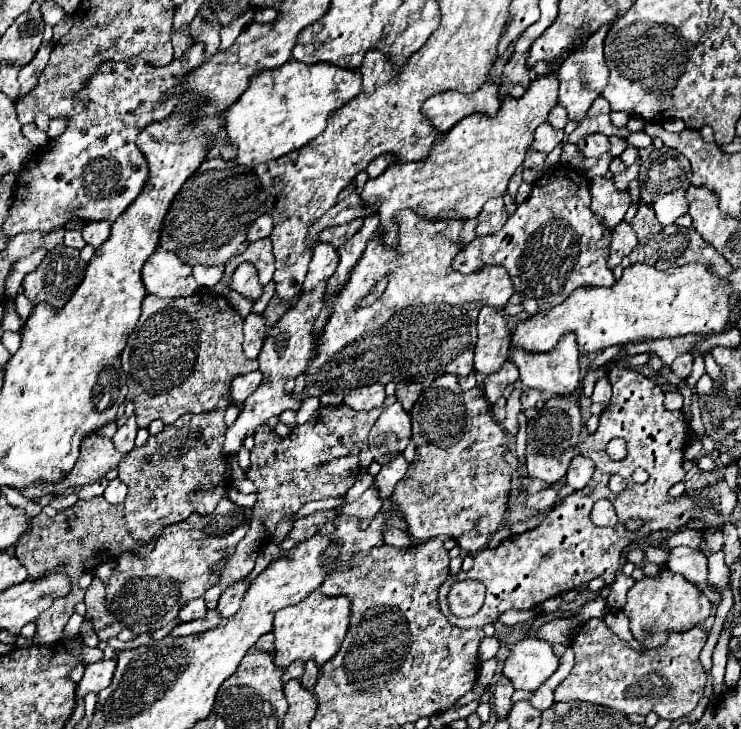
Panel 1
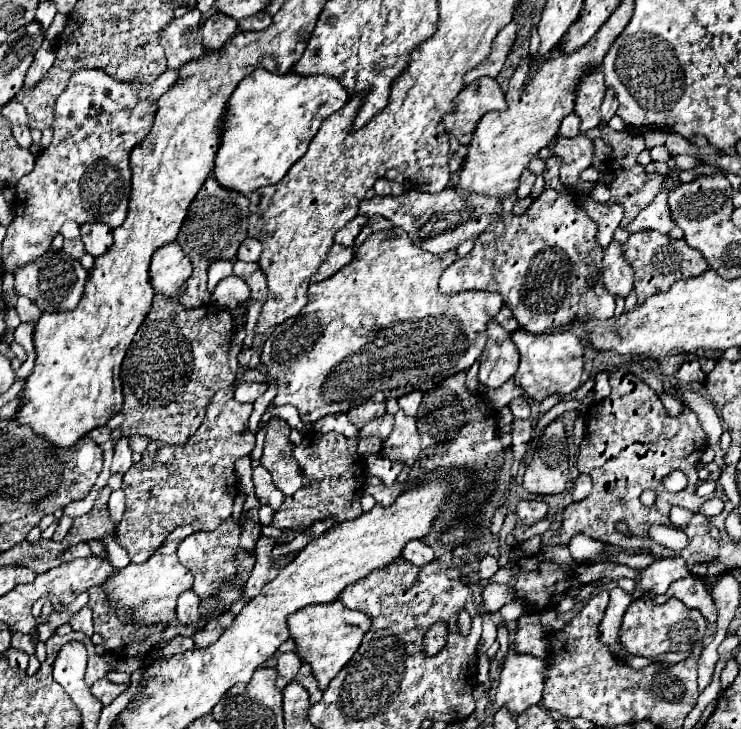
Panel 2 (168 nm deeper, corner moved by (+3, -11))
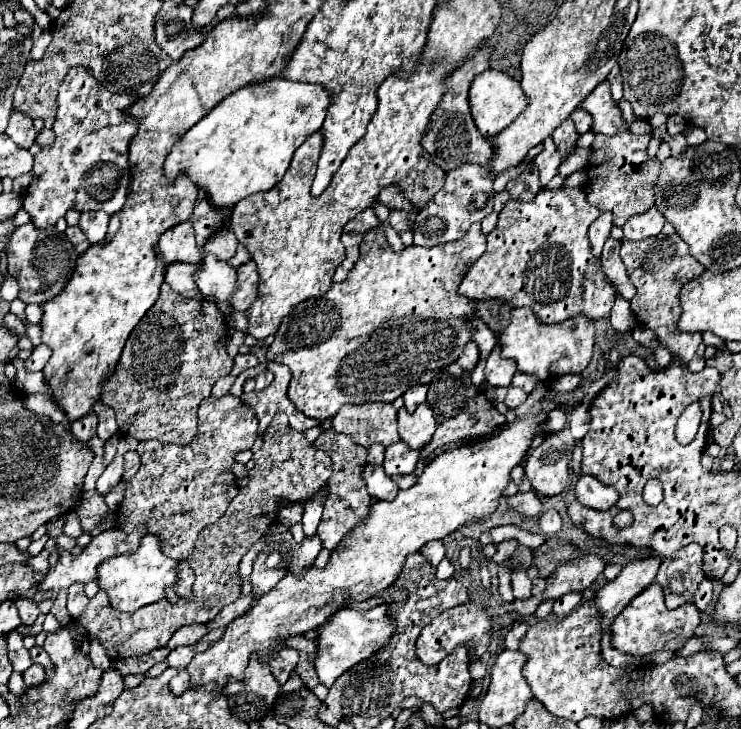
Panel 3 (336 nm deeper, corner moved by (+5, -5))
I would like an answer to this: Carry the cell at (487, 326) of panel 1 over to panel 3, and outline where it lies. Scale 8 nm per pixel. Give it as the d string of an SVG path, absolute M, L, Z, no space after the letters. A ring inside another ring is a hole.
M496 346L486 362L486 382L493 387L509 387L516 370L518 370L516 362L512 358L502 358L500 350Z

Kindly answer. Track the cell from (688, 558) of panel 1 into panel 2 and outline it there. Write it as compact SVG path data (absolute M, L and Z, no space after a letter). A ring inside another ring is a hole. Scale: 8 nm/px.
M660 558L652 566L640 572L640 578L636 580L634 598L640 598L640 594L648 590L656 594L664 594L674 580L686 578L688 574L690 570L682 558Z

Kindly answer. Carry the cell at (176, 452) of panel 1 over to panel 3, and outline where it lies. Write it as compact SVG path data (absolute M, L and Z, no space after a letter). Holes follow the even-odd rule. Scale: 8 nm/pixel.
M226 394L222 398L204 398L198 408L198 434L194 440L186 446L172 446L172 444L160 444L158 440L146 440L140 442L136 452L142 458L142 466L138 474L126 484L126 496L120 504L120 510L116 514L118 528L124 532L134 530L136 526L146 524L148 532L154 534L160 540L160 548L166 556L174 560L186 560L192 550L194 542L200 534L200 530L212 522L216 522L228 508L228 504L238 494L236 476L230 472L230 466L234 464L234 454L240 450L248 450L252 442L256 440L258 420L256 414L250 412L248 406L240 402L240 398Z

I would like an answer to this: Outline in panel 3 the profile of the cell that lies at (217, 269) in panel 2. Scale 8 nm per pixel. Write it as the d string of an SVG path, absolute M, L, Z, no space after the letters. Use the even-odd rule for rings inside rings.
M220 230L218 234L214 234L214 238L208 238L208 242L204 244L204 252L206 254L214 254L218 260L228 262L234 252L236 252L238 240L234 236L232 230Z

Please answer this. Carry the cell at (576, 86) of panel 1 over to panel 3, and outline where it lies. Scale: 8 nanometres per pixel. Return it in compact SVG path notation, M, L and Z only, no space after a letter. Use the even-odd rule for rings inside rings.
M608 80L600 82L598 88L594 88L592 94L580 106L594 116L592 132L614 136L618 130L630 128L622 118L622 110L618 106L618 102L614 102L612 96L610 96Z

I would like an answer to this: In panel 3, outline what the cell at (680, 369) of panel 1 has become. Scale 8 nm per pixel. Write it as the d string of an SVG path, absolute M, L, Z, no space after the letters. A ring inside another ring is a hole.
M700 344L698 346L698 350L696 350L696 354L692 356L692 360L688 362L688 368L692 370L692 372L698 372L698 370L702 370L706 364L704 364L704 350L706 350L706 344Z

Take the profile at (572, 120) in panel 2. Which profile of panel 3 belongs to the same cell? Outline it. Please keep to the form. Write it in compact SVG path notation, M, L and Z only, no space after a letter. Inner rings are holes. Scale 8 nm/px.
M582 108L574 110L570 118L574 120L574 124L576 124L576 132L578 132L578 134L584 134L584 132L588 132L588 130L592 128L592 116L590 116L586 110L582 110Z

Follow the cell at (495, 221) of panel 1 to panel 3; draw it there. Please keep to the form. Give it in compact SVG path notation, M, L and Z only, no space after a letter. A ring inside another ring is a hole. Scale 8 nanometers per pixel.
M462 164L446 174L444 188L418 212L414 224L414 244L434 246L456 242L462 236L466 236L468 228L474 222L482 222L492 212L492 206L494 206L494 190L490 172L478 164Z

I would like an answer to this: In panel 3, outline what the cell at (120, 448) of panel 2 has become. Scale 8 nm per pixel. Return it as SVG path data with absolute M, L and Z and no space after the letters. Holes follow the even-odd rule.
M116 456L116 458L106 466L106 470L102 472L102 476L100 476L98 482L96 482L96 490L98 490L98 494L106 496L114 486L120 484L122 468L124 468L124 458L122 458L122 456Z

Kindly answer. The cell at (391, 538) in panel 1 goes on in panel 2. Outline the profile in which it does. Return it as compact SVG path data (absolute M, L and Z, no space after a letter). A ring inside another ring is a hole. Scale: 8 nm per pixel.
M410 540L404 548L402 548L402 558L416 564L416 566L422 566L422 564L428 564L432 558L434 558L434 552L430 546L426 546L424 542L420 540Z

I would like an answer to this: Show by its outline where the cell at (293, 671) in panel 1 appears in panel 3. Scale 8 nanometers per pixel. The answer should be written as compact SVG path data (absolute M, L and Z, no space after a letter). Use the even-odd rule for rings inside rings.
M280 648L278 652L270 654L268 664L272 668L272 674L274 674L276 682L284 684L284 682L288 682L290 674L294 672L294 668L298 664L298 652L292 650L292 648Z

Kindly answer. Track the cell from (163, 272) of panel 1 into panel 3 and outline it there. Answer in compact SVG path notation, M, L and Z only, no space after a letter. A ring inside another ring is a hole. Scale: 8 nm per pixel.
M190 220L170 228L160 236L160 254L162 258L172 264L172 262L190 262L198 264L204 256L204 250L198 248L196 238L194 238L194 226Z

